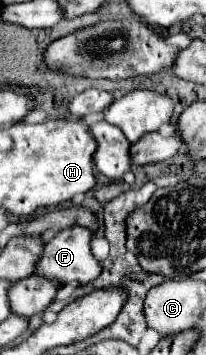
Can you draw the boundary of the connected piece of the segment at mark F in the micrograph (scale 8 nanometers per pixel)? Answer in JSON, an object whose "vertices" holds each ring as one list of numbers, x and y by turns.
{"vertices":[[72,226,72,228,62,230,60,234,56,234,54,238,50,238,46,242,42,260,38,262,38,268,34,270,34,274,42,274,42,276,58,280,62,284,68,284,72,280,86,284,86,282,94,280,102,272,102,264,94,258,92,250,90,250,90,240,92,240,92,232,84,226]]}

